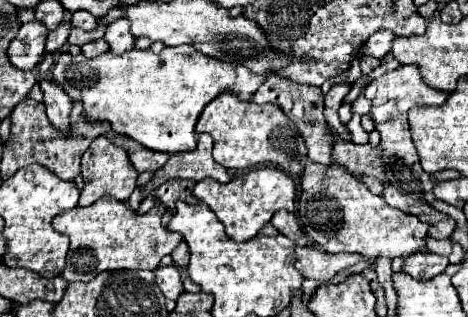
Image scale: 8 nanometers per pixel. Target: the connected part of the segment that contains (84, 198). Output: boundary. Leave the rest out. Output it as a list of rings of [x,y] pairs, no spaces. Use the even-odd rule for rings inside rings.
[[[98,136],[82,156],[82,178],[84,178],[84,188],[80,192],[78,206],[90,206],[102,196],[112,196],[120,202],[128,200],[132,190],[136,188],[138,172],[134,170],[134,166],[128,160],[128,154],[122,148],[114,146],[106,136]]]

